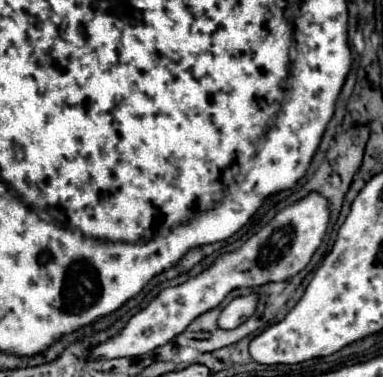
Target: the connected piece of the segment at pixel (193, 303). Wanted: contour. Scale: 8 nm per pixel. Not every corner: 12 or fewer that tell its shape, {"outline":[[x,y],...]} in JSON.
{"outline":[[309,194],[239,250],[165,288],[91,358],[141,356],[235,288],[299,274],[329,224]]}

